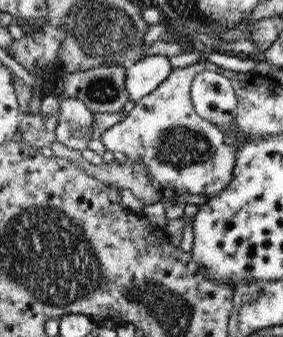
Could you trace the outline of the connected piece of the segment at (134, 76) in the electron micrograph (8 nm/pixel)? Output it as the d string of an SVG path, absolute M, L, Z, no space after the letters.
M148 56L140 62L127 66L125 87L129 100L138 102L171 73L170 58L164 56Z

